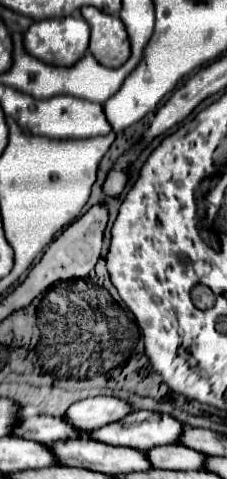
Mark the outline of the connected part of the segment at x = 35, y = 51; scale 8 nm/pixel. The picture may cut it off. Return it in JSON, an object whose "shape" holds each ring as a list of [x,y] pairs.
{"shape":[[[48,18],[34,22],[24,32],[24,48],[34,58],[58,64],[72,66],[88,48],[90,26],[82,18]]]}

